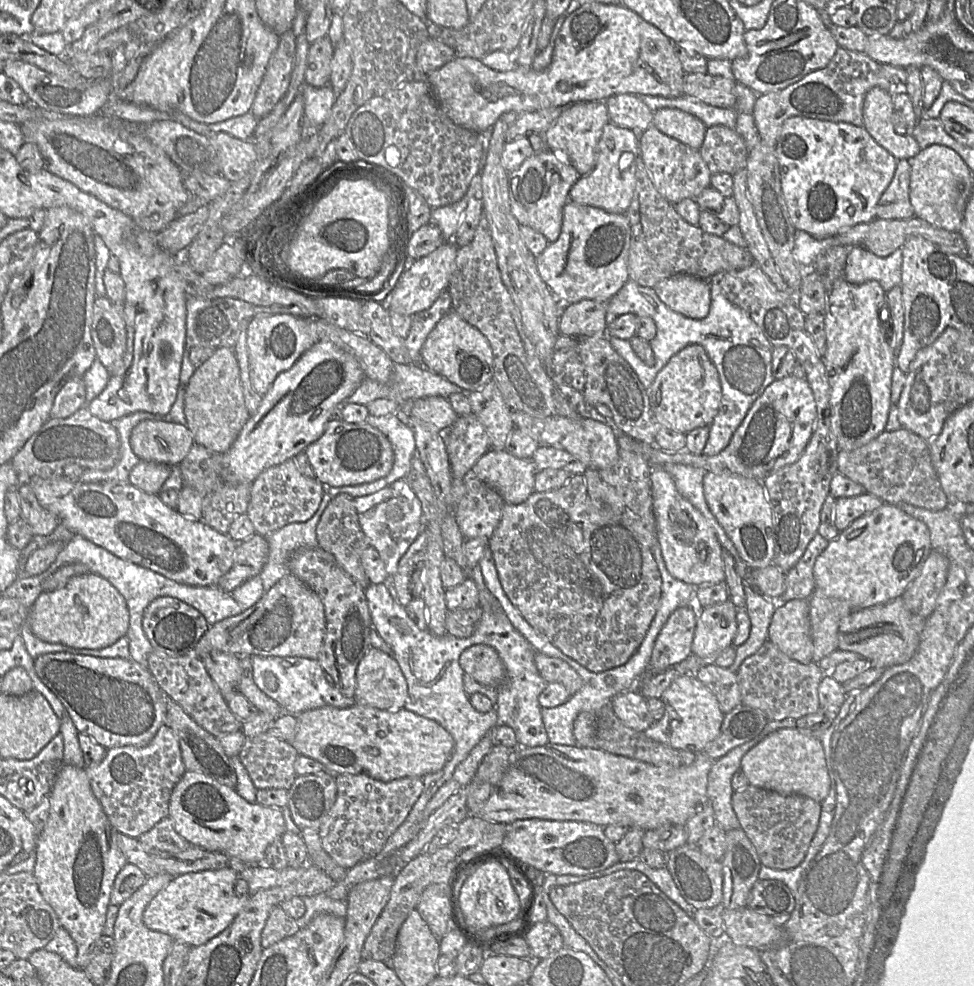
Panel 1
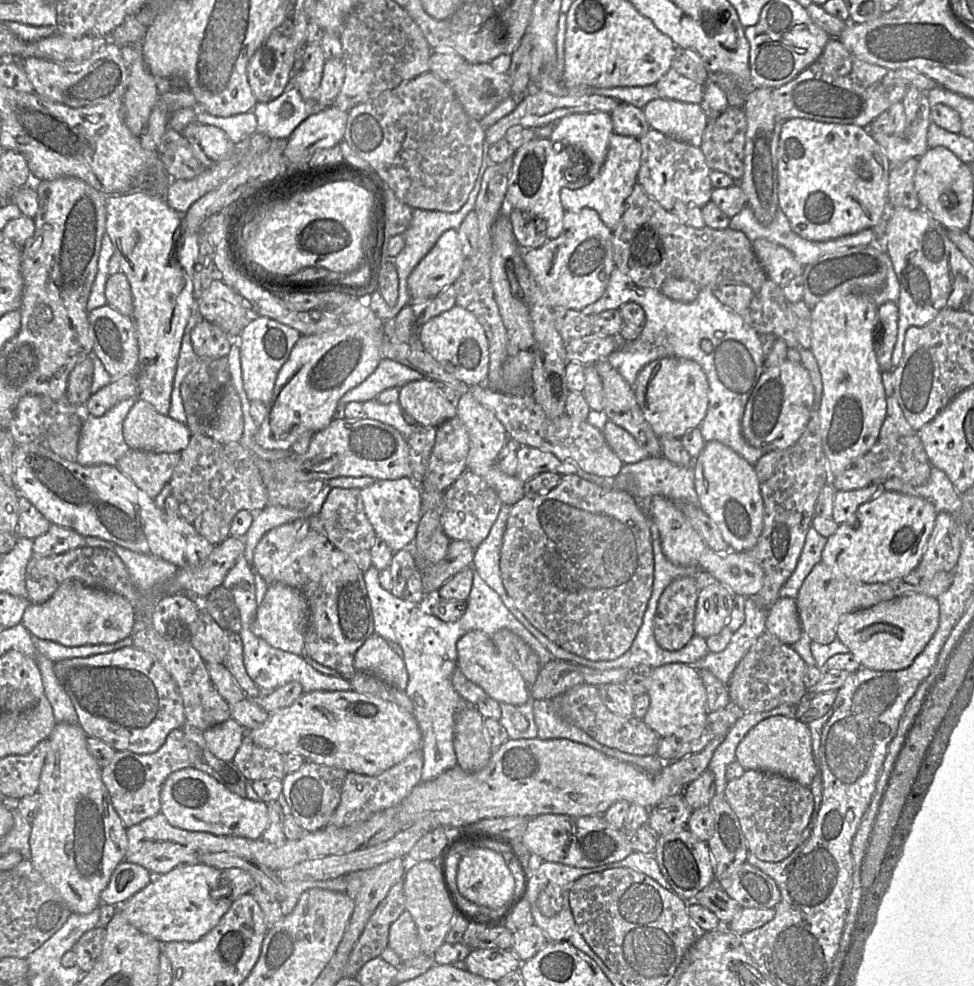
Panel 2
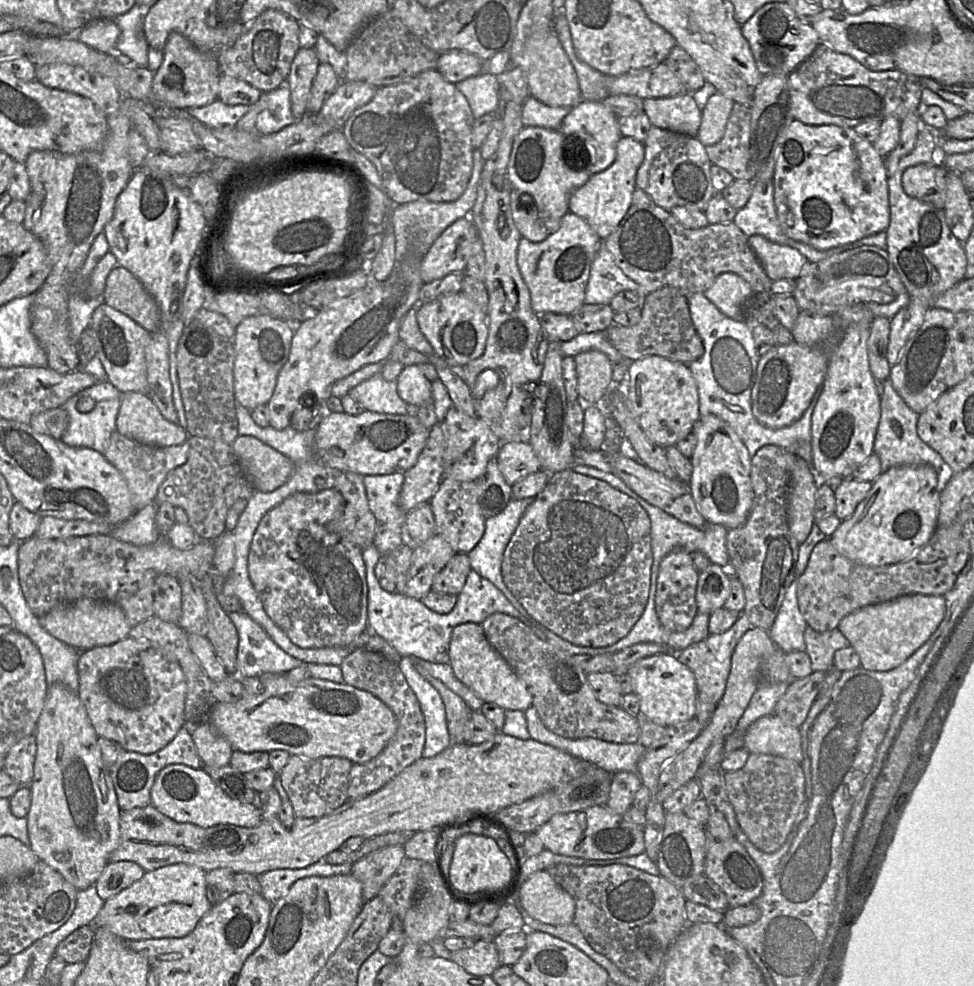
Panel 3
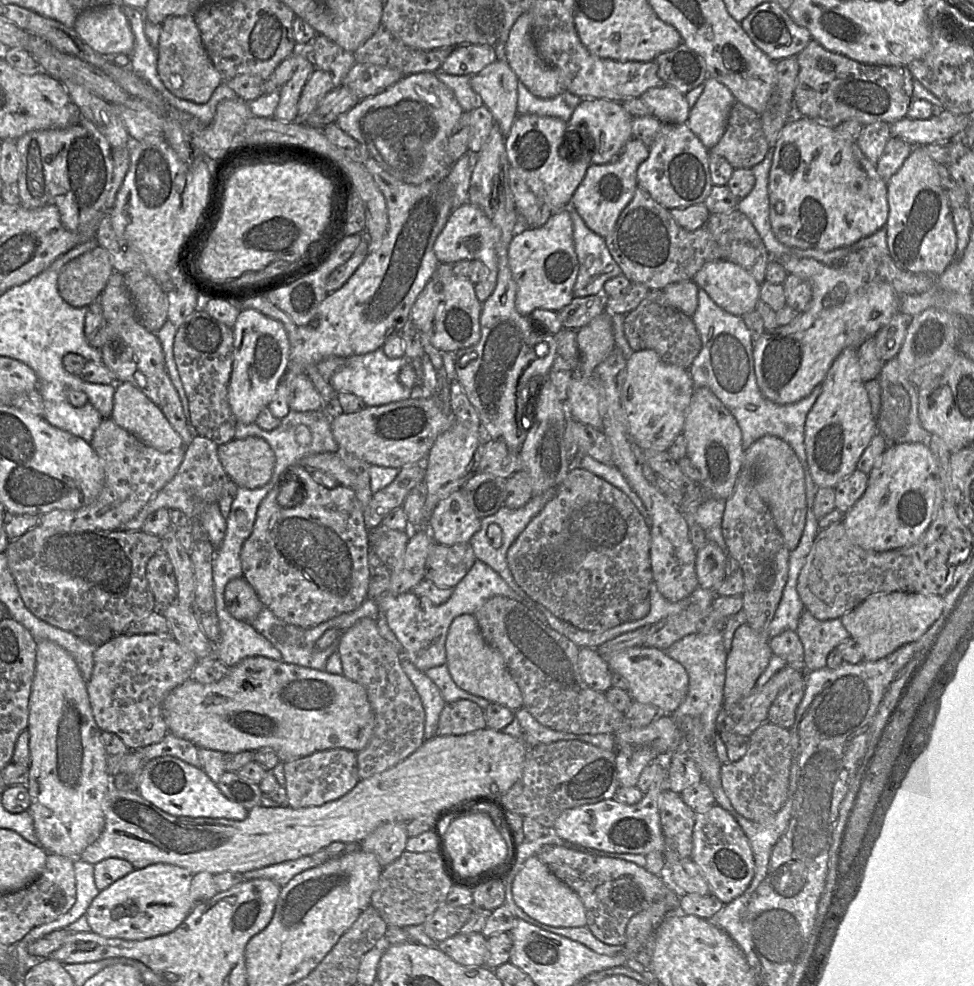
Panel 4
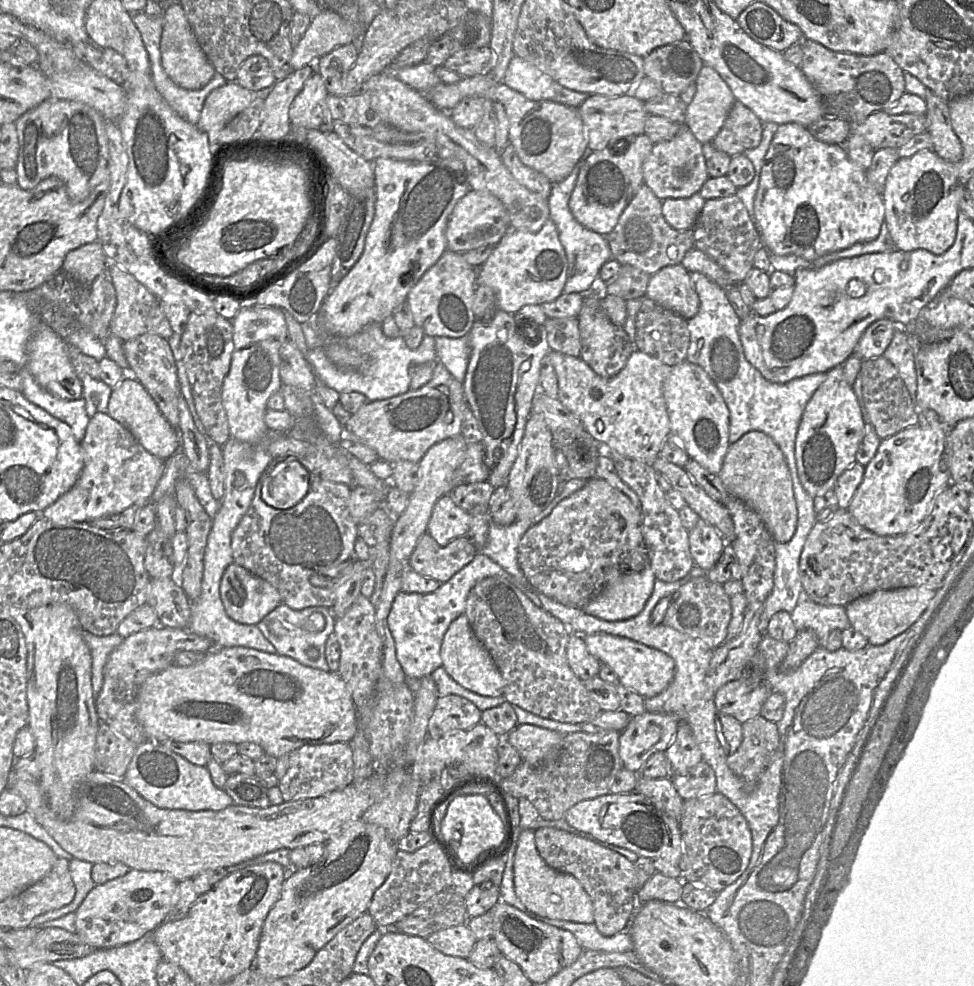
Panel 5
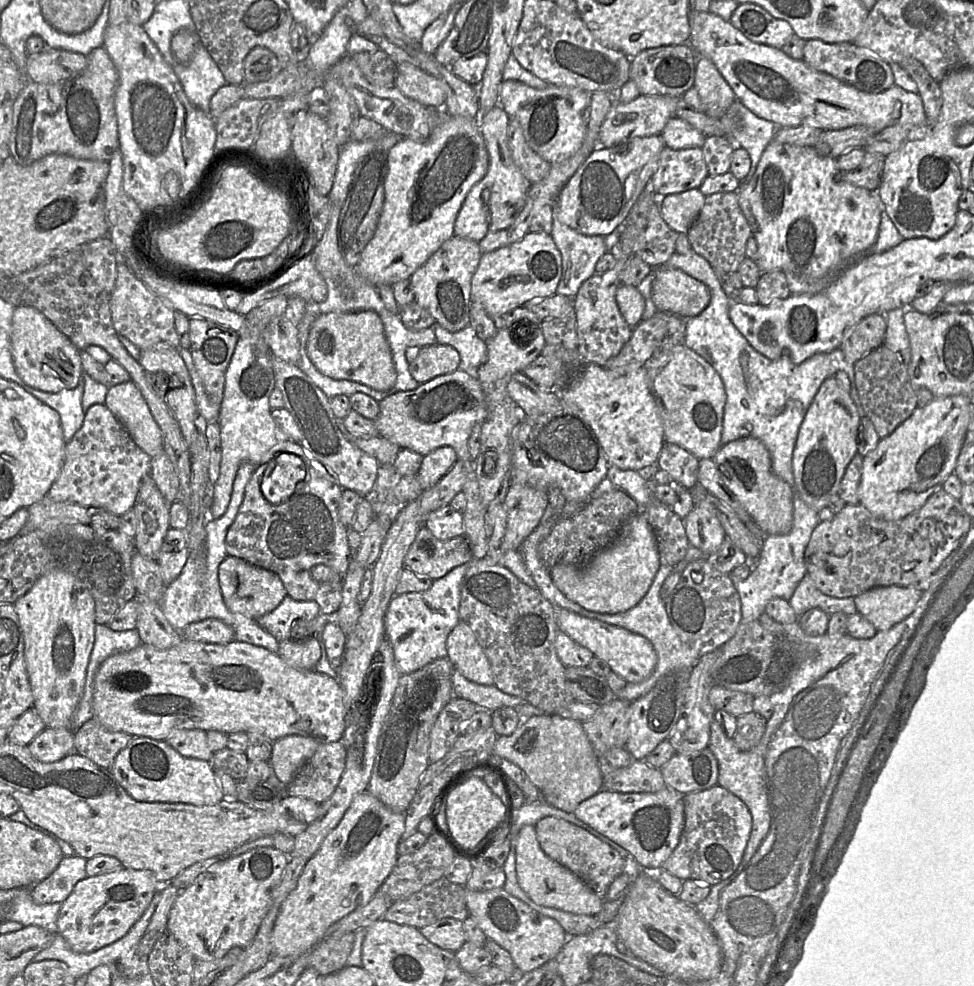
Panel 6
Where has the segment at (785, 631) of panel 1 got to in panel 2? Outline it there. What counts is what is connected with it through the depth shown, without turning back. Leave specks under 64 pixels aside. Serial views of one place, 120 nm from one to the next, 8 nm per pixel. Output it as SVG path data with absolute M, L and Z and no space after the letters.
M779 598L767 610L766 631L782 643L794 644L801 636L801 625L794 598Z

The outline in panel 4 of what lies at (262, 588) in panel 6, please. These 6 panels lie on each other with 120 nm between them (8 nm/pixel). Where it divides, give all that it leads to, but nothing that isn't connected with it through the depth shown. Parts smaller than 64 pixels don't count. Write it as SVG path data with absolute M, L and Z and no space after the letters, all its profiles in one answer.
M243 577L228 582L224 590L224 602L233 618L249 624L264 608L255 590Z

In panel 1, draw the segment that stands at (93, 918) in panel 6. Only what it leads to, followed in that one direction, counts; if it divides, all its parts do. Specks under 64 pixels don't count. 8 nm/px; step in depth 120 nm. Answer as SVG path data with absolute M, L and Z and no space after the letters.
M219 869L174 876L146 907L143 913L144 924L190 947L207 943L231 924L251 896L248 893L236 894L238 875L232 869Z

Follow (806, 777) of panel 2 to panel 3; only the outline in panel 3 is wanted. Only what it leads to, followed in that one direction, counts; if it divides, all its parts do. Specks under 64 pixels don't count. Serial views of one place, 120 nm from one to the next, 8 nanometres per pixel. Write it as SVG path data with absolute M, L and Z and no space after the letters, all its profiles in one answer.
M775 714L758 718L746 729L743 747L749 753L776 755L800 764L804 759L799 728L785 724Z

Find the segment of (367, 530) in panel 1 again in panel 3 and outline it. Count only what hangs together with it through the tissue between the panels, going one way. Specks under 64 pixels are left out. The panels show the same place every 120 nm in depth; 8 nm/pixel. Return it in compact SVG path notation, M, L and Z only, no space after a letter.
M404 472L364 476L368 506L379 524L402 531L407 512L399 504Z

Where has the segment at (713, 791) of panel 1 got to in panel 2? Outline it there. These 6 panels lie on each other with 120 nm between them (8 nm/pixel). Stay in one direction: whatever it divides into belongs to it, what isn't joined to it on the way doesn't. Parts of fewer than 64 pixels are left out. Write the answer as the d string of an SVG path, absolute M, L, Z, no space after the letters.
M781 704L771 710L762 712L745 712L726 734L723 742L715 750L708 769L715 778L716 794L725 796L727 785L726 769L736 760L736 749L740 741L760 721L772 716L795 717L796 705Z

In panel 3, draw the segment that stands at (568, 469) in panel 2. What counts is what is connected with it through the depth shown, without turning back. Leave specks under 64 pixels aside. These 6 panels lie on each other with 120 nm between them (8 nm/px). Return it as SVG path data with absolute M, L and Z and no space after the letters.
M503 441L495 459L498 468L509 485L541 470L540 462L527 442Z

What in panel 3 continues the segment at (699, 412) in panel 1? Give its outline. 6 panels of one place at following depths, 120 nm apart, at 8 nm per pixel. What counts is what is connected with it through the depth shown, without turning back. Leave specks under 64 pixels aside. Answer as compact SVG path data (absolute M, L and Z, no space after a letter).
M652 355L629 361L625 382L627 405L647 437L663 448L675 445L693 430L699 413L696 381L688 365Z

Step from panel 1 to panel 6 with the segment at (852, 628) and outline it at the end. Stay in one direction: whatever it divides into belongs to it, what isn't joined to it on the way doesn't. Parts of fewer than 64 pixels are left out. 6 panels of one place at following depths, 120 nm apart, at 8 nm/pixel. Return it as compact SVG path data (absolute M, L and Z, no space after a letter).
M898 585L873 587L854 597L856 612L873 624L877 631L887 630L905 619L915 608L923 591Z

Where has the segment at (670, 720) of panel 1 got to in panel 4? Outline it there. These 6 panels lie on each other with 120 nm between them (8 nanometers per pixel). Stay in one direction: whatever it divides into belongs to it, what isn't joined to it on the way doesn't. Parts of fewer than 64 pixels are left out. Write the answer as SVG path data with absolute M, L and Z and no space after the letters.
M637 646L622 650L606 658L611 671L621 675L627 682L628 693L633 700L656 707L661 715L671 715L686 697L689 677L684 667L657 648Z

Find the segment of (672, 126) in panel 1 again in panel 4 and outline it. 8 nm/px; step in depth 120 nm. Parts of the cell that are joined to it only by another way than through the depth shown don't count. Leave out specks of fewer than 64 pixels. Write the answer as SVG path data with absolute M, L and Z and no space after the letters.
M667 85L650 88L640 99L652 109L653 116L662 123L688 124L691 108L686 96L676 88Z

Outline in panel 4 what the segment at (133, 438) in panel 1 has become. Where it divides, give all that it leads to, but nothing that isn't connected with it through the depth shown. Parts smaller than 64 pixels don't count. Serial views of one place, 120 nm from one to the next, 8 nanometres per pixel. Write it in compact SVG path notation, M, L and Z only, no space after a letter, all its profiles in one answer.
M129 382L116 383L110 418L119 427L135 435L146 446L160 452L171 452L185 447L180 435L168 422L160 407Z

